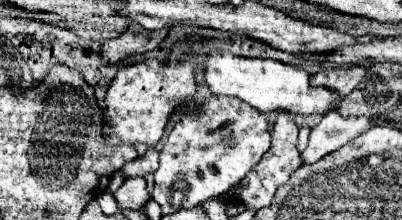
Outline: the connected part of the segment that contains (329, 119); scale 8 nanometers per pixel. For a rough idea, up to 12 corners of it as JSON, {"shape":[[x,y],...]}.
{"shape":[[326,114],[310,130],[302,164],[316,162],[372,126],[372,118]]}

